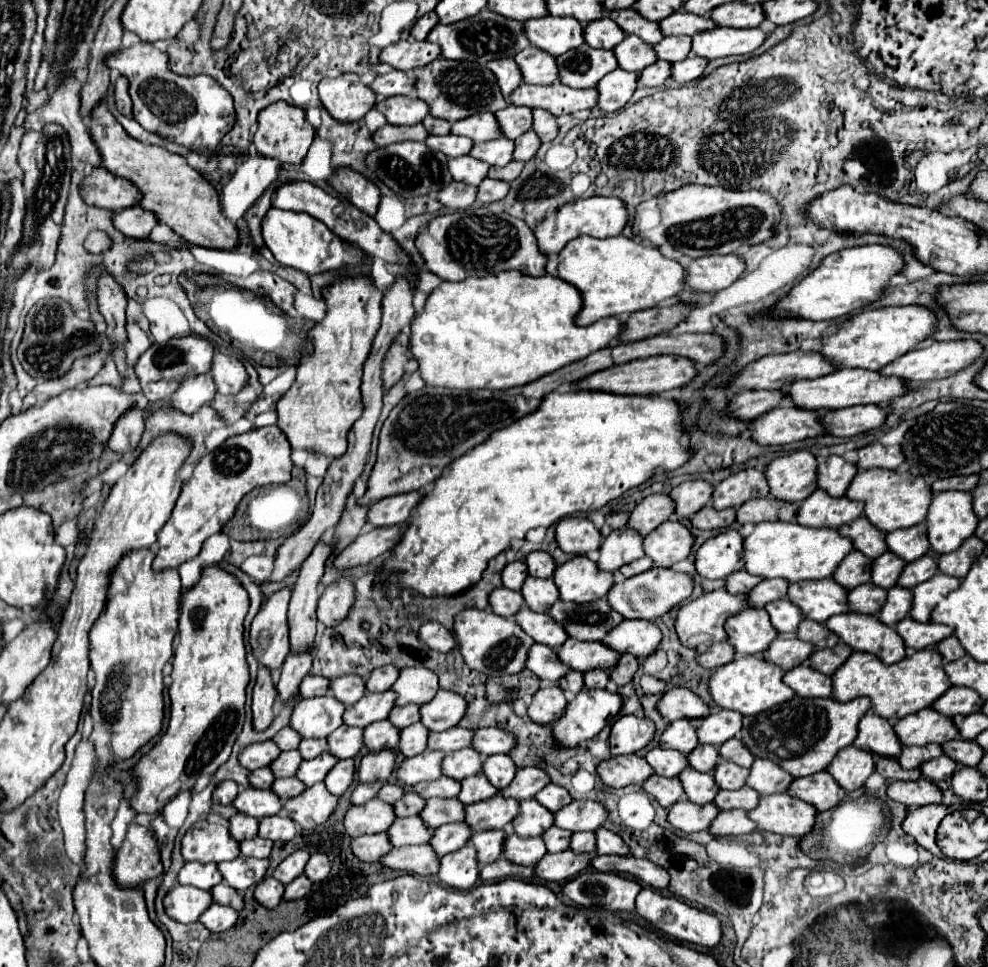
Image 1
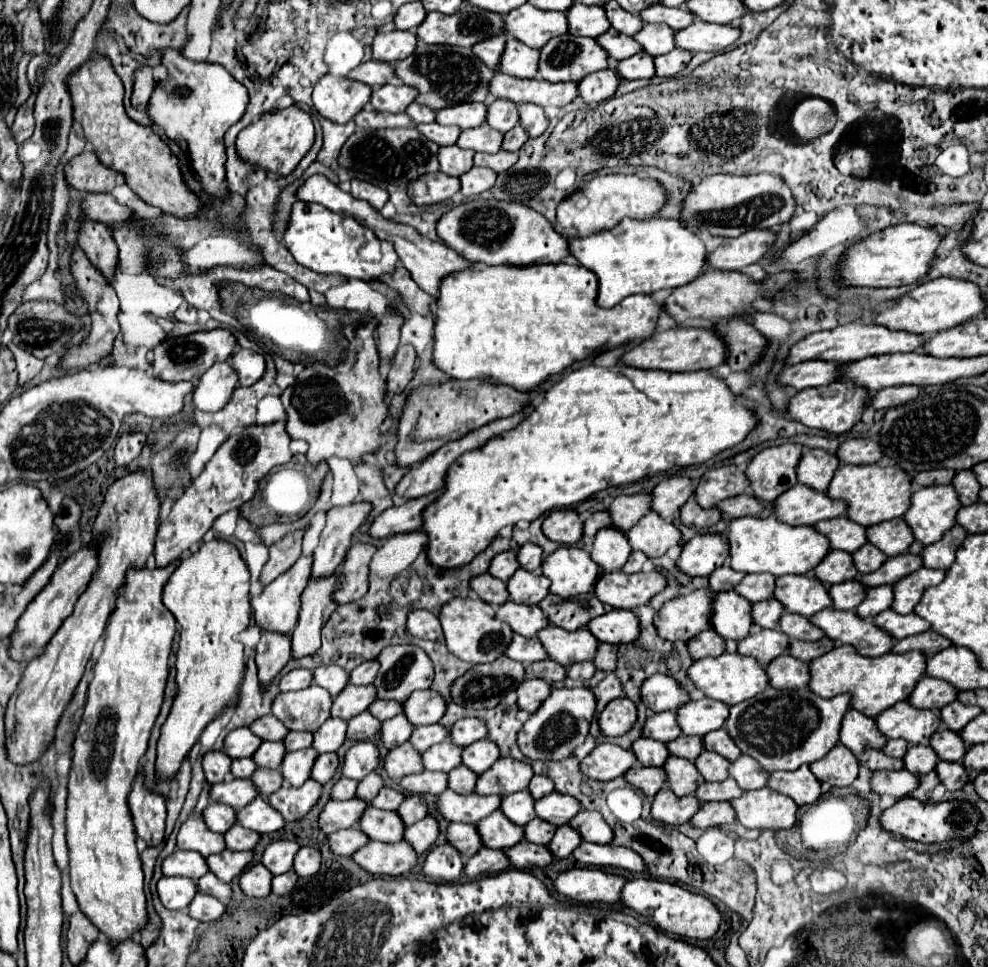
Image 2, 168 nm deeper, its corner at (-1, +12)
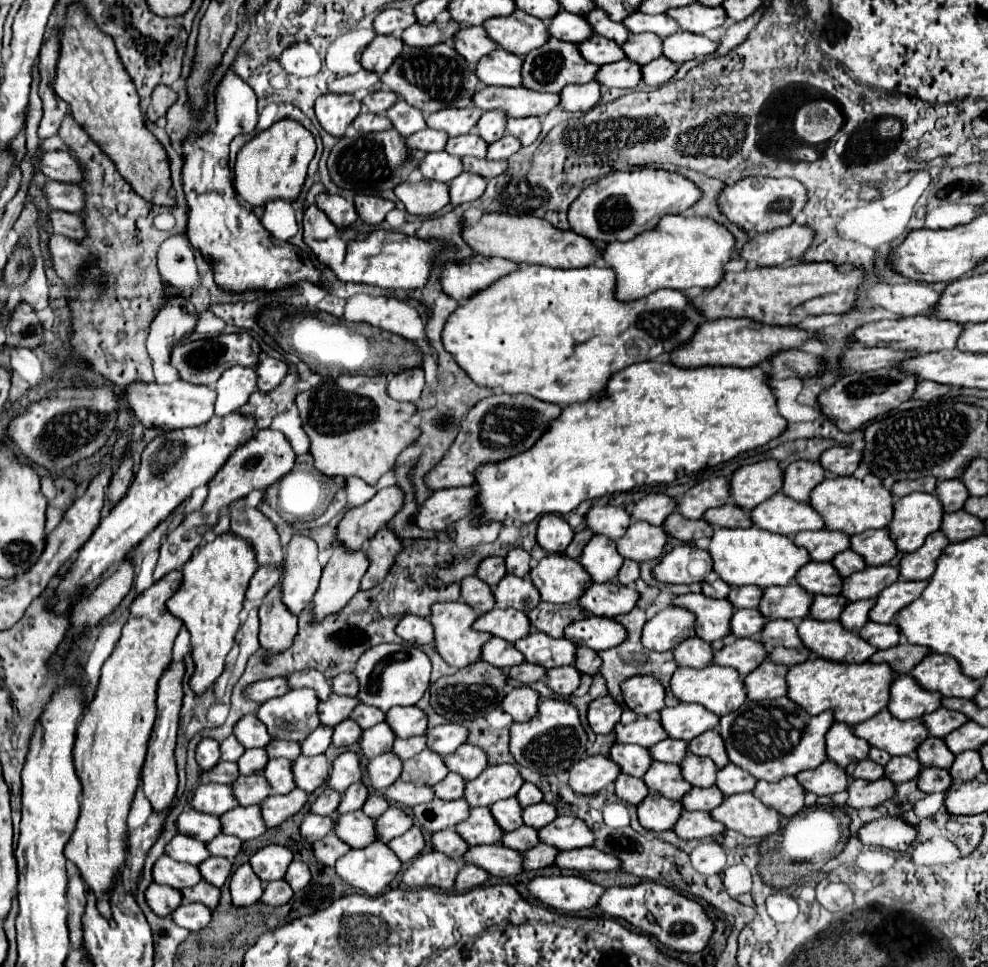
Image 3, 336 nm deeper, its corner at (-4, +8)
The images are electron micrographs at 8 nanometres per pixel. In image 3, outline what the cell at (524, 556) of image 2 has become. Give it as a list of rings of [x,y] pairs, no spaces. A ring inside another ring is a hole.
[[[512,548],[506,558],[506,572],[514,574],[514,576],[528,576],[530,572],[530,554],[522,548]]]

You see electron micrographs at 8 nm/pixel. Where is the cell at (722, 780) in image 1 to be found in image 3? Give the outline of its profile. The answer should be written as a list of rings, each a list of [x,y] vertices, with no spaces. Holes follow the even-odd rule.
[[[690,752],[680,762],[680,770],[682,770],[682,778],[688,784],[698,786],[698,788],[712,786],[714,776],[718,772],[718,768],[714,768],[714,764],[710,764],[710,760],[706,760],[702,756],[690,756]]]

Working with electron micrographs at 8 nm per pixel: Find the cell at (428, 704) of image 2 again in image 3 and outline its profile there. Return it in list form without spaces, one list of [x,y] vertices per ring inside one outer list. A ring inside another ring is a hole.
[[[396,706],[386,712],[386,724],[398,738],[422,736],[426,732],[426,714],[416,706]]]

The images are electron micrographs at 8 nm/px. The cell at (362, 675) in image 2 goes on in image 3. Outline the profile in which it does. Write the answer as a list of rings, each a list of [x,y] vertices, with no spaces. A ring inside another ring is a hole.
[[[342,672],[332,678],[332,692],[354,698],[358,694],[358,680],[354,680],[352,672]]]

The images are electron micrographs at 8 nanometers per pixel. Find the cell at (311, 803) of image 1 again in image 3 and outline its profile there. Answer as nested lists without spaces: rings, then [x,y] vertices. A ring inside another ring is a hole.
[[[294,788],[292,792],[284,794],[284,796],[268,796],[264,802],[262,802],[262,820],[268,828],[272,826],[278,826],[282,824],[288,816],[296,814],[308,800],[308,794],[302,792],[300,788]]]

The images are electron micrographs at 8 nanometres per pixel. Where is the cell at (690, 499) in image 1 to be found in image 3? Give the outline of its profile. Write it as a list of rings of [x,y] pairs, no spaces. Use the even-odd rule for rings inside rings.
[[[648,494],[640,502],[634,504],[630,518],[660,526],[672,514],[674,508],[676,508],[674,498],[668,498],[664,494]]]

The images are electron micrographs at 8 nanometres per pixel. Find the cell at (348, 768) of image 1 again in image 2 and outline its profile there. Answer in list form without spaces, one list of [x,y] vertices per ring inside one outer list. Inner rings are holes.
[[[319,754],[319,758],[315,760],[315,768],[311,770],[311,778],[325,784],[333,778],[337,768],[339,768],[339,756],[337,754]]]

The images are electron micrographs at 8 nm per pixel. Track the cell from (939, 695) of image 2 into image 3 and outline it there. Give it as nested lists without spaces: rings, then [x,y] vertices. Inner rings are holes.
[[[898,674],[890,684],[890,700],[888,710],[898,720],[922,718],[928,712],[934,712],[940,706],[942,696],[930,696],[930,692],[922,692],[908,674]]]

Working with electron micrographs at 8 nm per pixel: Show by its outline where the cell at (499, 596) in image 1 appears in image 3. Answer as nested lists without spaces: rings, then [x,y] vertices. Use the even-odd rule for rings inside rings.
[[[466,576],[466,580],[460,582],[460,592],[462,592],[462,600],[476,612],[488,612],[494,608],[494,594],[492,588],[478,580],[476,576]]]

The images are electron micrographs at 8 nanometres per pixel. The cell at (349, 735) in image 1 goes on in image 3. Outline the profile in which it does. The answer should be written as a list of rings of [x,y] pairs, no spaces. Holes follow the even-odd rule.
[[[318,726],[306,740],[300,742],[300,750],[304,756],[318,756],[326,752],[326,748],[330,746],[330,740],[332,740],[332,728]]]

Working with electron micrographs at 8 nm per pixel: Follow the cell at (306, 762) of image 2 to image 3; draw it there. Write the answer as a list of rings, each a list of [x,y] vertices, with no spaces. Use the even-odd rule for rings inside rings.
[[[268,760],[260,774],[270,784],[272,794],[286,794],[294,788],[294,780],[290,780],[290,760]]]

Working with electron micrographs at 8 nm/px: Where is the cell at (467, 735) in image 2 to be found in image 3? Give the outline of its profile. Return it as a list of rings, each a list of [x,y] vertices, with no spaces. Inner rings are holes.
[[[440,724],[426,730],[426,738],[428,738],[426,744],[428,744],[428,750],[440,756],[446,756],[454,752],[460,744],[464,744],[466,736],[468,736],[468,730],[460,724]]]

